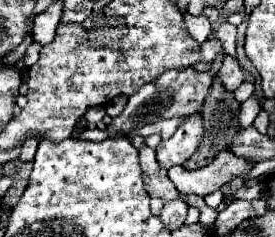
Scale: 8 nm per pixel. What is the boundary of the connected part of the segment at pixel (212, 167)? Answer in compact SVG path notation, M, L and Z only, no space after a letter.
M223 152L217 160L213 160L205 168L197 170L185 170L181 166L171 168L169 178L181 194L205 198L207 194L217 192L221 186L229 184L233 178L243 178L253 166L255 166L253 160L237 158L231 152Z

